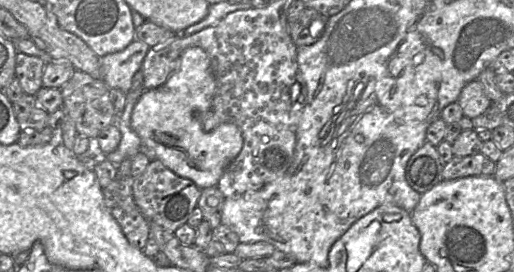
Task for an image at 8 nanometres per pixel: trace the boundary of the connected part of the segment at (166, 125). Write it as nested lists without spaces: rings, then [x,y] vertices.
[[[189,47],[180,56],[179,65],[168,80],[160,87],[144,90],[131,115],[131,127],[140,137],[142,144],[152,149],[166,167],[177,175],[191,180],[200,189],[217,186],[228,165],[237,157],[243,147],[240,128],[233,123],[223,123],[206,131],[201,115],[211,110],[216,93],[216,79],[208,54],[200,47]]]

